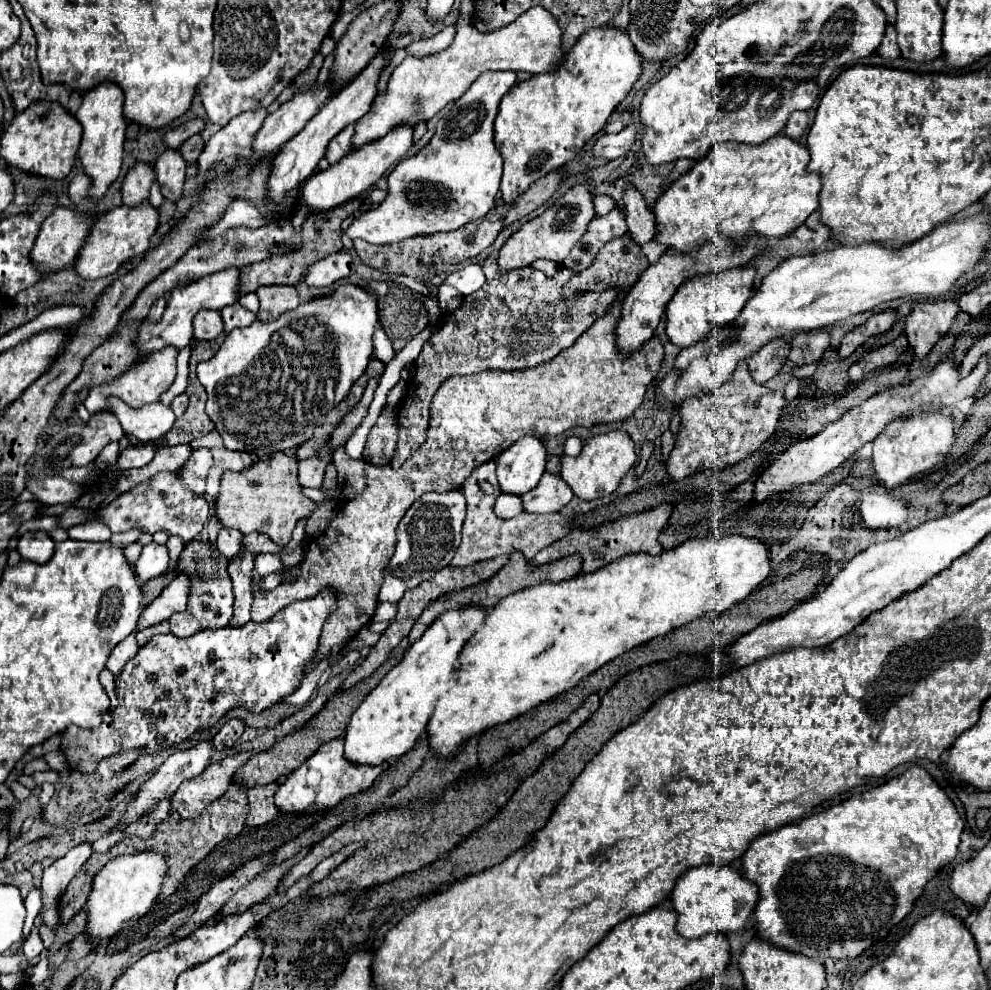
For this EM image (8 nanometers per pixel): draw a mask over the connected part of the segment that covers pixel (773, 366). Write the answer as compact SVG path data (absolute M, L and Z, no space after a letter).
M774 339L772 343L766 343L764 347L760 347L760 351L754 351L746 359L752 379L756 383L766 383L776 373L780 373L780 369L788 359L788 351L790 351L790 345L784 339Z

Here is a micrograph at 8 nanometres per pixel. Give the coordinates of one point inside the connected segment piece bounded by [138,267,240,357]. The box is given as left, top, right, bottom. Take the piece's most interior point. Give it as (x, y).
(215, 291)

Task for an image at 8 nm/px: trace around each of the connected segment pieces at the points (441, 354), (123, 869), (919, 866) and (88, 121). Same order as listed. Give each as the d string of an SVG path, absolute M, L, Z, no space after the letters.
M488 257L482 263L482 271L486 275L484 287L464 297L458 309L442 315L446 321L442 321L422 345L422 351L412 365L406 397L398 405L400 437L396 443L396 457L392 457L394 463L404 463L410 457L410 451L416 451L422 445L422 439L426 439L430 417L428 405L444 379L478 373L482 369L526 369L550 361L602 317L616 297L616 289L612 287L564 295L564 285L574 275L564 265L558 267L554 277L548 277L530 265L516 271L504 271L496 259Z
M138 851L132 855L120 855L112 859L96 875L92 893L86 901L86 911L90 913L86 933L90 933L92 939L102 941L114 937L124 927L136 923L154 905L166 873L168 873L168 857L158 851Z
M914 765L884 785L760 835L742 857L744 877L760 889L760 901L754 909L760 937L820 963L828 957L852 959L860 955L910 913L928 879L956 857L962 829L964 821L946 791L926 769Z
M100 83L100 87L94 87L84 95L84 101L80 109L76 111L76 119L80 121L84 133L80 143L80 161L86 171L86 175L92 177L92 189L90 197L102 199L108 191L110 183L118 177L122 167L122 153L124 153L124 135L126 135L126 117L124 117L124 91L116 87L116 83Z

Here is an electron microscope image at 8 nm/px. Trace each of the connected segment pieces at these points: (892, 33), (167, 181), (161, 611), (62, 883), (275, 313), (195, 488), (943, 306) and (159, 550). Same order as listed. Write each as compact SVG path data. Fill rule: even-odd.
M892 23L886 25L886 35L878 47L878 55L886 57L886 59L896 59L900 57L900 49L896 47L896 29Z
M166 149L154 163L156 181L162 187L162 195L170 201L178 201L186 179L186 163L178 149Z
M178 573L170 585L162 591L160 597L156 597L140 615L138 621L138 629L144 627L152 627L160 621L166 621L170 615L184 611L184 607L188 605L188 587L190 587L190 579L184 573Z
M84 841L72 847L62 859L54 861L44 869L44 877L40 883L42 889L42 909L56 909L60 897L66 893L66 885L78 873L78 869L90 859L92 843Z
M286 285L258 287L256 295L260 299L260 311L258 311L260 321L274 321L282 313L292 311L292 309L296 309L300 305L296 289L286 287Z
M196 449L188 457L188 461L174 473L180 479L180 483L184 483L184 487L188 487L192 493L204 495L206 475L210 467L212 467L212 453L208 449Z
M918 303L906 317L904 333L914 349L914 353L924 359L936 341L948 333L954 315L958 313L956 303Z
M148 543L142 549L142 555L136 561L136 573L140 581L148 581L152 577L158 577L162 573L166 573L170 563L170 555L168 555L168 547L160 545L160 543Z

